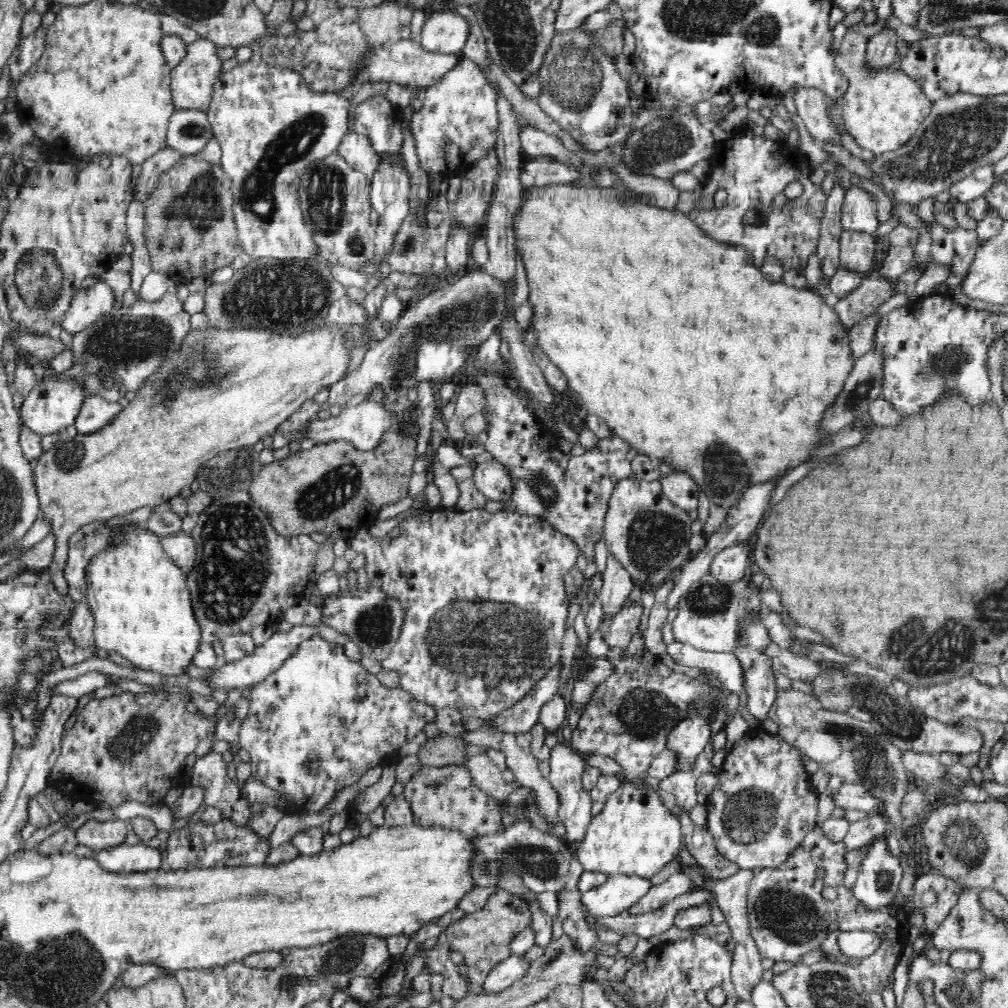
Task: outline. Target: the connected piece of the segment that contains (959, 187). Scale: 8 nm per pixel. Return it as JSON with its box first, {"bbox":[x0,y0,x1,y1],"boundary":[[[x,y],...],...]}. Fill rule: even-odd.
{"bbox":[949,165,995,202],"boundary":[[[984,165],[975,168],[974,172],[962,178],[958,182],[954,182],[949,186],[950,196],[956,198],[960,202],[968,202],[969,200],[982,197],[991,186],[995,178],[993,177],[993,166]]]}

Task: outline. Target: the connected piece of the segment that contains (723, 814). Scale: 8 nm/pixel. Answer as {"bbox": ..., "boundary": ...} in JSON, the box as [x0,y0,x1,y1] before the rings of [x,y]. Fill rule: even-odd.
{"bbox":[705,726,819,870],"boundary":[[[755,726],[726,753],[716,786],[705,802],[708,810],[705,826],[717,853],[737,864],[740,870],[778,868],[790,858],[804,837],[816,828],[819,797],[809,788],[809,774],[805,771],[800,754],[800,750],[779,735],[759,732]]]}

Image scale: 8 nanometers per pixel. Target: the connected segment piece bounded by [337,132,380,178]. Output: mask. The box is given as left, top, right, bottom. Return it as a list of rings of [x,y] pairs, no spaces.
[[[350,132],[337,150],[354,169],[371,178],[379,162],[379,156],[368,136]]]

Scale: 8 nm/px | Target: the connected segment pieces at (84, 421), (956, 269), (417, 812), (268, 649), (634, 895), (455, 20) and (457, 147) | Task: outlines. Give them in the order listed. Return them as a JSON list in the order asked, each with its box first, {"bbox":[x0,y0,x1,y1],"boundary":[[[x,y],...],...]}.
[{"bbox":[76,393,122,435],"boundary":[[[88,393],[76,417],[77,434],[88,435],[104,428],[122,409],[118,401],[109,402],[100,394]]]},{"bbox":[946,229,979,276],"boundary":[[[976,229],[946,230],[946,265],[952,269],[953,276],[966,276],[979,243]]]},{"bbox":[404,766,502,837],"boundary":[[[424,766],[404,784],[404,795],[412,805],[414,823],[424,826],[456,827],[466,837],[484,837],[494,835],[502,828],[502,815],[498,808],[499,801],[478,790],[471,781],[467,767],[432,767]]]},{"bbox":[207,626,320,691],"boundary":[[[298,626],[293,627],[289,632],[282,632],[281,634],[273,634],[273,636],[264,642],[262,646],[254,649],[250,656],[242,656],[236,662],[219,663],[215,668],[214,673],[207,678],[214,690],[227,690],[230,691],[234,688],[252,688],[257,682],[260,682],[265,676],[272,674],[277,668],[284,664],[294,654],[295,650],[302,644],[302,642],[310,641],[318,637],[320,634],[319,626]]]},{"bbox":[581,875,651,916],"boundary":[[[610,875],[604,884],[581,893],[581,906],[587,914],[614,916],[634,906],[651,886],[650,880],[639,876]]]},{"bbox":[422,11,468,54],"boundary":[[[453,11],[429,12],[422,26],[422,49],[440,54],[456,54],[468,38],[468,23]]]},{"bbox":[410,57,500,180],"boundary":[[[458,57],[456,66],[432,82],[421,97],[424,104],[413,113],[410,125],[422,172],[444,180],[461,176],[496,149],[500,126],[497,90],[472,58]]]}]

